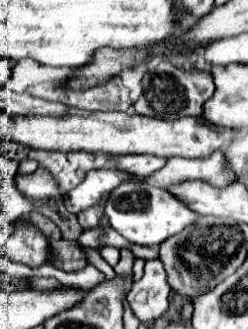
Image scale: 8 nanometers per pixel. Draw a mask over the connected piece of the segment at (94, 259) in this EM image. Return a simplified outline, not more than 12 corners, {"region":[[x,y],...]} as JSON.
{"region":[[84,249],[89,263],[103,272],[105,279],[115,278],[114,269],[98,250]]}

